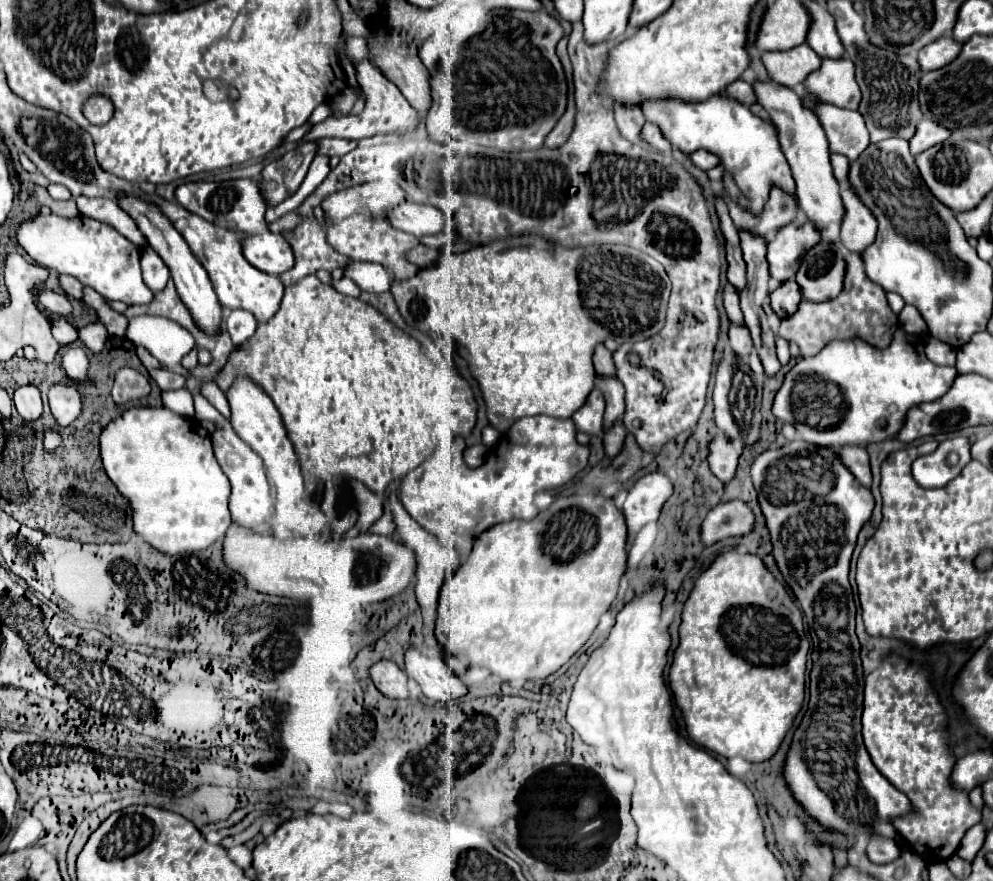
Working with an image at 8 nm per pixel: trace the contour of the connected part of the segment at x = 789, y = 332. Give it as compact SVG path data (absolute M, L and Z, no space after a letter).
M846 252L846 280L844 288L838 298L821 303L802 300L798 310L784 318L780 324L780 336L788 342L796 342L802 356L814 356L824 344L834 338L854 338L860 336L862 340L884 348L890 344L894 330L898 328L898 316L890 310L886 302L886 292L882 286L874 284L862 264L862 256L858 252Z

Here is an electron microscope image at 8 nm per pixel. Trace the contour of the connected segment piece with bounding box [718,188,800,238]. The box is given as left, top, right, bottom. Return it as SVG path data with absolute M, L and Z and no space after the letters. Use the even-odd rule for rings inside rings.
M780 188L770 192L770 200L766 202L766 208L760 216L752 216L748 210L732 204L724 189L718 195L726 200L734 226L738 230L750 230L754 232L754 236L762 236L762 238L772 238L782 226L790 224L798 216L798 210L800 210L796 200Z

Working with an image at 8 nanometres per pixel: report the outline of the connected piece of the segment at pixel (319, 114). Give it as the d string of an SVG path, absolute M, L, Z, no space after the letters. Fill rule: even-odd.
M324 102L324 104L320 104L320 106L312 112L312 118L309 118L308 122L310 122L310 124L318 124L322 118L330 118L332 112L334 112L334 110L332 110L332 104L326 104L326 102Z

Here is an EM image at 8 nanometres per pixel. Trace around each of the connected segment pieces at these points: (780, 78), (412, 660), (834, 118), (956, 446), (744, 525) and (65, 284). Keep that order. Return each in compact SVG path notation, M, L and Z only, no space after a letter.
M800 44L782 52L764 52L762 62L774 82L796 88L820 66L820 56L808 44Z
M410 646L404 654L404 660L406 674L422 686L422 692L428 698L448 702L466 694L462 680L440 656L424 656L420 648Z
M816 102L814 110L828 136L830 152L844 154L854 162L868 148L870 136L858 110L842 110L826 102Z
M950 438L944 440L936 452L914 460L912 476L922 488L940 488L954 480L970 460L968 438Z
M740 500L720 502L704 518L700 528L700 540L704 546L710 546L728 536L742 536L750 532L752 526L754 514L744 502Z
M60 274L60 276L58 276L58 280L60 280L62 290L64 290L68 296L72 296L72 298L76 298L76 300L80 300L80 298L82 298L82 284L80 284L74 276Z

